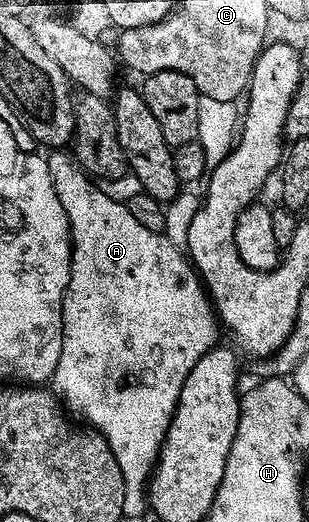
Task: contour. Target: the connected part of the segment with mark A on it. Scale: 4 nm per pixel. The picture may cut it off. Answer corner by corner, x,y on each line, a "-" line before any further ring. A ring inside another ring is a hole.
51,150
48,155
48,162
54,188
60,197
60,205
64,205
64,213
70,222
70,241
73,244
70,248
70,281
66,286
66,295
62,298
62,348
60,349
58,368
54,371
52,387
61,396
64,403
64,398
66,398
67,404
65,403
65,406
67,408
70,406
72,410
79,411
91,423
87,424
97,434
105,438
106,444
112,449
112,453
124,473
126,494
134,497
134,495
140,494
141,491
143,494
147,490
154,465
158,461
158,453
161,451
162,443
166,439
166,430
170,428
170,418
173,417
174,411
178,408
180,389
184,385
188,373
192,373
196,361
200,361
200,357
207,355
215,344
219,342
219,328
214,326
214,311
205,286
199,285
197,282
195,282
196,284
178,283
175,287
170,284
174,279
174,270
188,263
185,254
182,254
183,256
174,255
177,251
180,251
179,244
171,241
165,233
146,231
144,225
140,225
140,221
136,221
136,217
130,215
125,202
119,201
117,203
117,198
102,199
102,203
94,203
94,207
86,207
86,203
82,203
82,199
86,199
86,191
82,191
82,187
86,187
86,178
88,176
65,150
-
82,219
94,219
94,223
86,223
86,227
78,227
78,223
82,223

